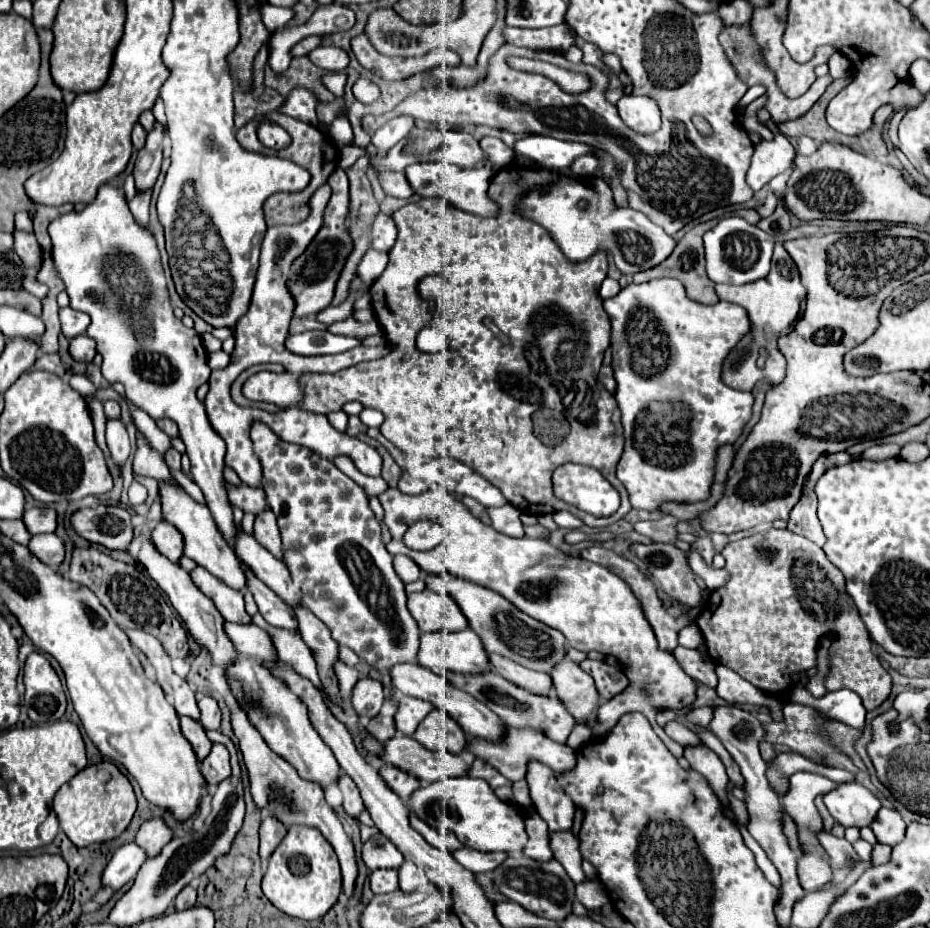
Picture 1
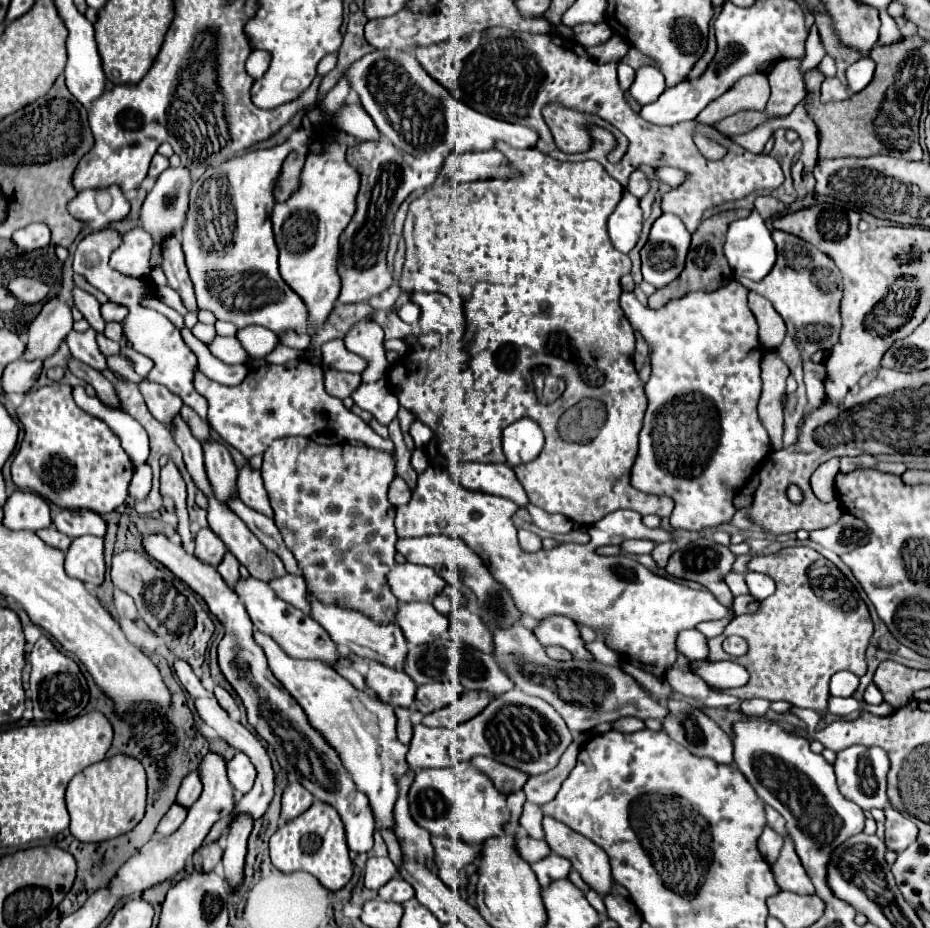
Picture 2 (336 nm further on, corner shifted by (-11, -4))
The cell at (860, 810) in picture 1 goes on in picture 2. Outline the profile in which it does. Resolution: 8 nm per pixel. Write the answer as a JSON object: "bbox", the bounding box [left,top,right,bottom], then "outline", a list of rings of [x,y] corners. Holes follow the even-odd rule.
{"bbox":[834,745,888,811],"outline":[[[852,745],[846,747],[836,755],[834,761],[834,771],[836,771],[836,781],[840,793],[860,805],[864,811],[868,809],[884,809],[888,803],[886,797],[886,775],[888,775],[888,755],[880,747],[864,747],[864,745]]]}

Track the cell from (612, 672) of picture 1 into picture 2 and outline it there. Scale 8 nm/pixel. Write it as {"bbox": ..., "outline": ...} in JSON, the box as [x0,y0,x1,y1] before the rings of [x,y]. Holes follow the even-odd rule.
{"bbox":[534,617,592,659],"outline":[[[548,617],[542,619],[536,627],[534,633],[538,635],[538,641],[548,647],[548,645],[562,645],[568,649],[576,659],[592,659],[592,655],[586,651],[584,641],[578,633],[578,627],[572,619],[564,617]]]}

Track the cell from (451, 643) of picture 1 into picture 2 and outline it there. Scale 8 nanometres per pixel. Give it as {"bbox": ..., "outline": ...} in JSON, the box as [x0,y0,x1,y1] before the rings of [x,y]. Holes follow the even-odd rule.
{"bbox":[396,603,448,645],"outline":[[[398,603],[398,615],[396,615],[396,623],[400,625],[402,633],[406,635],[410,645],[422,645],[422,643],[430,643],[434,641],[438,635],[448,633],[448,617],[440,615],[432,603]]]}

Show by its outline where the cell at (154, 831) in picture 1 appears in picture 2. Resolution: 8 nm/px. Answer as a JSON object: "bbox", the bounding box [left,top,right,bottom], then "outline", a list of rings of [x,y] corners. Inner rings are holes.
{"bbox":[178,769,202,807],"outline":[[[198,769],[188,773],[180,785],[180,791],[178,791],[178,803],[184,805],[184,807],[192,807],[192,803],[200,797],[202,793],[202,781],[200,781],[200,775],[198,775]]]}

